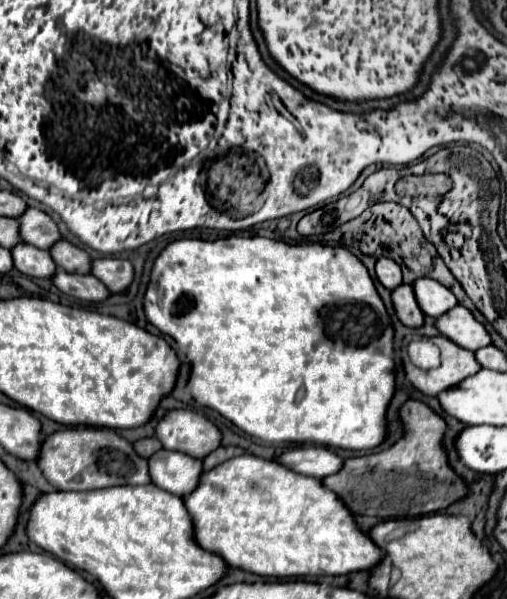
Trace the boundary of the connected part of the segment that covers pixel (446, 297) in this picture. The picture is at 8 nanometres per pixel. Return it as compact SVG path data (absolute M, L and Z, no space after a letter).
M421 278L421 280L413 282L413 288L415 288L417 302L419 302L421 310L427 316L439 318L441 314L445 314L447 310L457 306L455 294L447 286L443 286L441 282L437 282L433 278Z

